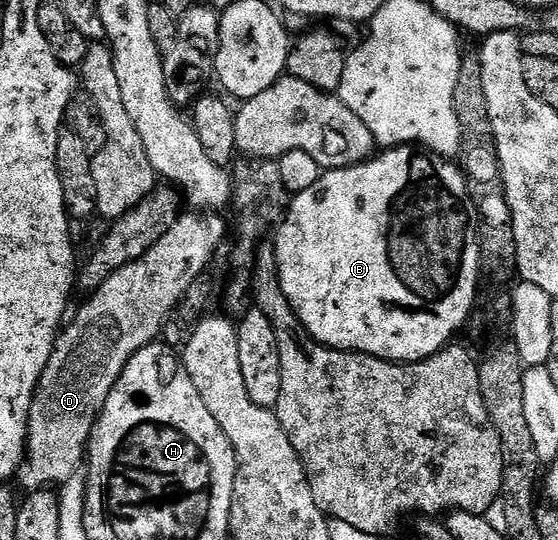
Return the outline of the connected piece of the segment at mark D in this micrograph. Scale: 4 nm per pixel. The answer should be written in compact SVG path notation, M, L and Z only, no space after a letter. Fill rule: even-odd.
M192 211L181 215L174 227L170 227L170 231L166 231L166 235L162 235L162 239L158 239L158 243L154 243L154 247L150 247L142 259L116 269L110 279L91 290L89 297L92 298L77 311L72 325L70 321L63 326L32 400L29 447L18 474L18 481L25 485L26 490L60 487L81 472L86 461L86 450L92 440L92 428L96 426L102 407L106 407L106 399L110 399L110 391L114 391L114 383L118 383L126 363L134 354L142 351L142 347L153 344L163 334L164 326L169 324L171 318L168 316L171 313L173 316L179 310L182 295L190 291L190 283L205 276L204 268L211 261L212 252L220 241L216 225L208 217L211 216L197 215Z

